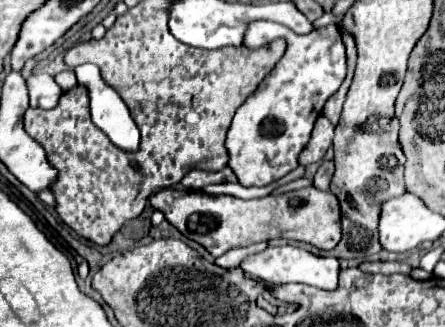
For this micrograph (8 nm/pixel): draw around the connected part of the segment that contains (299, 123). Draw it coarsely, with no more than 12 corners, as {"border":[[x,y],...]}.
{"border":[[248,25],[286,53],[238,107],[224,143],[244,187],[298,167],[346,77],[338,25]]}

